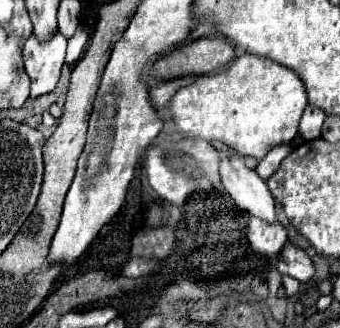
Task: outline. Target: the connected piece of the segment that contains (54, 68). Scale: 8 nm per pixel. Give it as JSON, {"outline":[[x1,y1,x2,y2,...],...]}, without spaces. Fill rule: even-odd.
{"outline":[[54,32,46,42,36,38,36,34,28,36,24,44,24,68,32,80,30,96,42,96,56,88,64,56,66,36,62,32]]}

